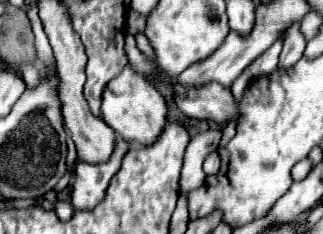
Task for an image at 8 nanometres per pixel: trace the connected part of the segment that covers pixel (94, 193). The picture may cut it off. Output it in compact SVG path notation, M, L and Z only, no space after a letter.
M119 140L115 148L115 156L107 164L87 164L87 162L77 162L77 178L73 186L73 208L75 210L93 210L97 204L103 202L105 192L109 188L111 178L121 166L121 158L127 152L129 144Z

